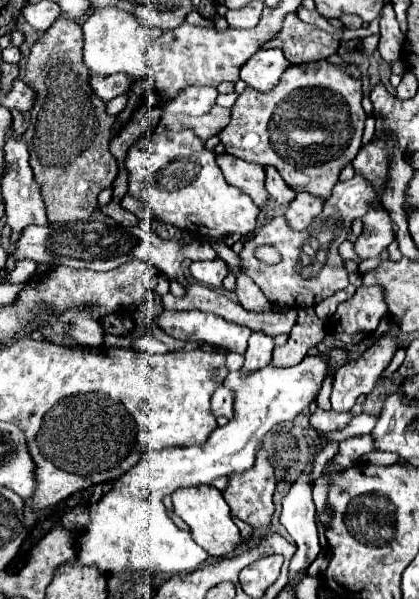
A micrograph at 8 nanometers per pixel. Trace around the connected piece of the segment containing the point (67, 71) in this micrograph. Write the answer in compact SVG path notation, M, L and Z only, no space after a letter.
M69 18L57 20L31 48L25 74L29 84L35 86L37 100L31 110L29 126L21 140L31 152L33 176L41 188L49 222L77 222L89 218L91 212L97 208L99 192L103 188L109 188L117 176L117 162L109 152L111 126L115 124L115 116L109 116L105 112L105 102L97 98L89 86L89 72L85 70L81 58L81 38L83 32L77 22L69 22Z

